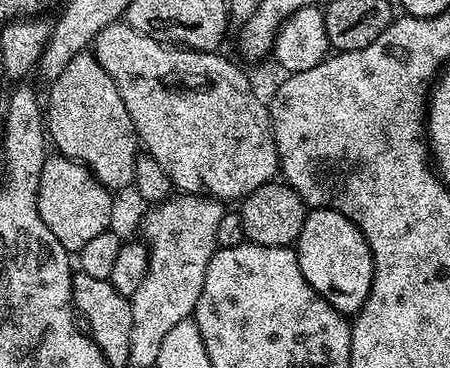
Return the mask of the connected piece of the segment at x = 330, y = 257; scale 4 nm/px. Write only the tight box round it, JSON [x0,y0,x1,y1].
[296,208,374,318]

